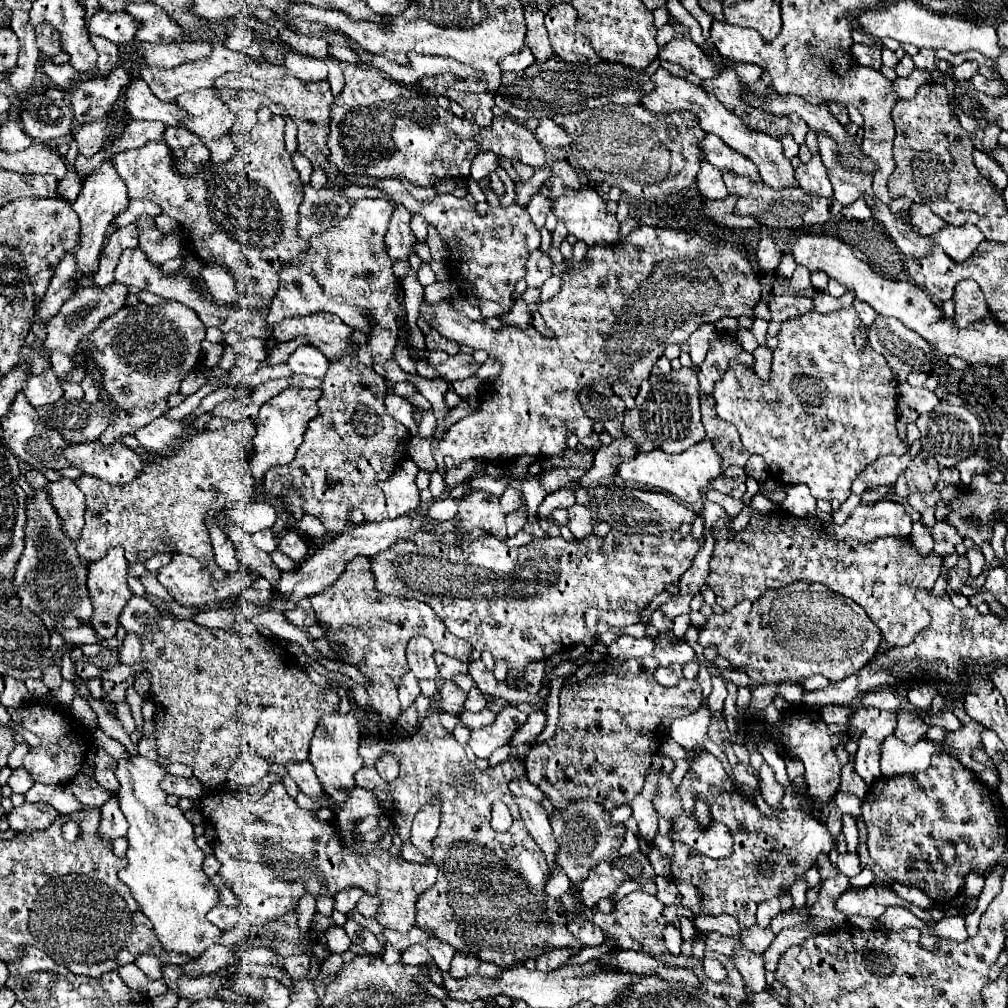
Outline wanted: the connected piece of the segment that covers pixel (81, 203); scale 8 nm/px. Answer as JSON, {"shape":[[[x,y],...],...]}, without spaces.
{"shape":[[[101,162],[83,182],[83,190],[79,192],[77,200],[73,202],[73,210],[77,212],[79,220],[81,220],[81,232],[79,232],[79,240],[81,240],[81,248],[77,250],[77,278],[81,276],[89,276],[89,272],[93,272],[97,268],[99,262],[99,254],[103,248],[103,240],[105,240],[105,232],[111,224],[111,220],[115,216],[119,216],[121,212],[125,212],[129,206],[129,198],[127,198],[127,186],[125,182],[117,176],[115,168],[111,166],[111,162]]]}

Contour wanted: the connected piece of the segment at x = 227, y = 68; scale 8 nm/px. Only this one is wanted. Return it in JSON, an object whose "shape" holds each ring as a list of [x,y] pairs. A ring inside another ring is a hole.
{"shape":[[[217,44],[217,48],[213,48],[211,56],[207,56],[205,60],[197,60],[197,62],[189,62],[189,64],[181,64],[177,68],[159,68],[159,66],[145,66],[139,70],[141,78],[149,84],[151,92],[161,100],[161,102],[175,102],[179,94],[189,92],[189,90],[197,90],[197,88],[213,88],[213,80],[227,74],[227,72],[235,72],[245,64],[245,56],[241,52],[233,52],[227,46]]]}

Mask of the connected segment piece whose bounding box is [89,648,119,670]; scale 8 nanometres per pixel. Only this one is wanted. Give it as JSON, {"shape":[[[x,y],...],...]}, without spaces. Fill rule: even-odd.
{"shape":[[[103,650],[97,658],[89,658],[89,662],[93,662],[93,664],[97,664],[97,666],[101,666],[102,670],[109,669],[109,666],[113,666],[113,664],[116,664],[119,662],[119,658],[111,652],[111,650]]]}

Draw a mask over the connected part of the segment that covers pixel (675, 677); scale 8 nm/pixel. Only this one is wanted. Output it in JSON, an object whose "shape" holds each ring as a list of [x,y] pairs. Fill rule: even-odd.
{"shape":[[[673,664],[673,666],[667,666],[667,668],[659,666],[655,670],[655,678],[663,686],[677,686],[679,680],[683,680],[683,666],[681,664]]]}

